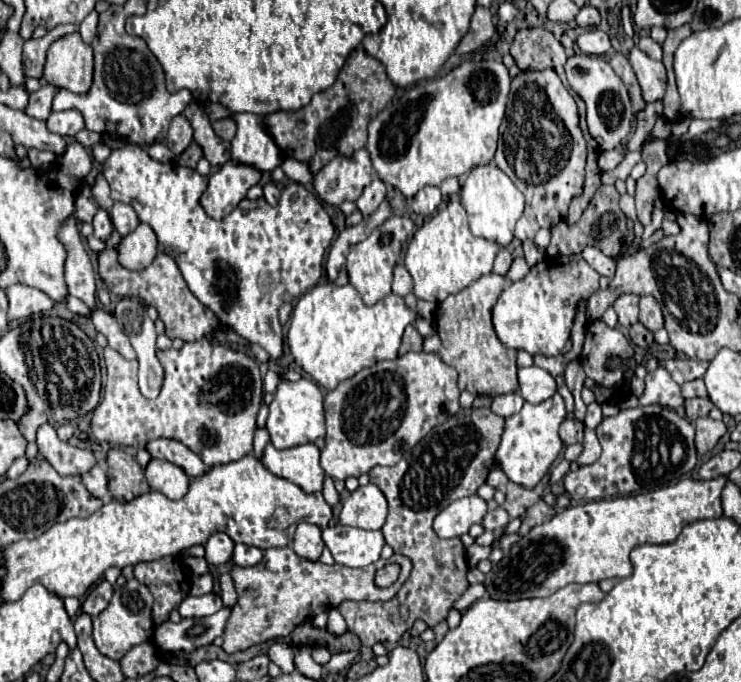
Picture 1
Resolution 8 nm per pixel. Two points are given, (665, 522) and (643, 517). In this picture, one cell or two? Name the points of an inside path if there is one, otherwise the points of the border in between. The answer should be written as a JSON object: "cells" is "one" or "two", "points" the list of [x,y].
{"cells":"one","points":[[654,518]]}

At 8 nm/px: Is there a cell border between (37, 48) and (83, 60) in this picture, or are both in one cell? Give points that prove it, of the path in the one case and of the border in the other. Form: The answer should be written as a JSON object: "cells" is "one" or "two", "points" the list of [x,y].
{"cells":"two","points":[[43,81],[46,54],[49,50],[49,47],[53,43],[55,43],[56,40],[63,39],[63,37],[71,35],[71,33],[78,32]]}

